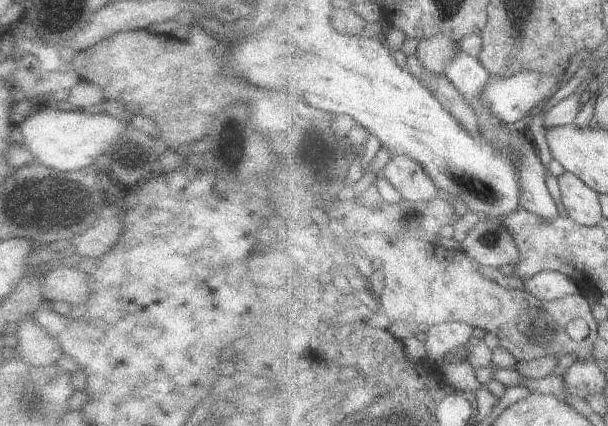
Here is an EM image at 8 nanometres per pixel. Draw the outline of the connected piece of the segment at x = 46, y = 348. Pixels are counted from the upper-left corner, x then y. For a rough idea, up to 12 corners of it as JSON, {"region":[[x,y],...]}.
{"region":[[22,320],[16,354],[32,366],[48,366],[60,344],[34,320]]}

